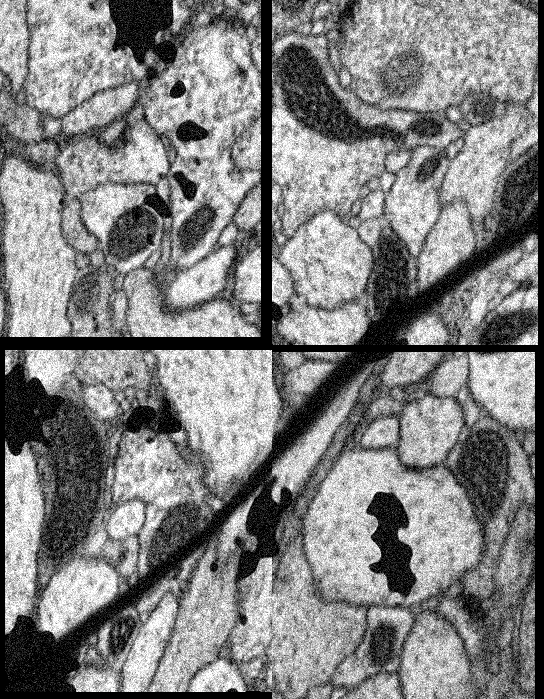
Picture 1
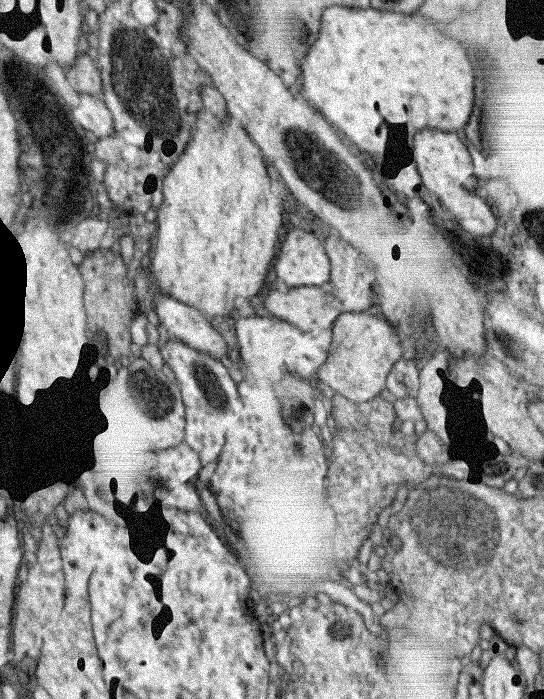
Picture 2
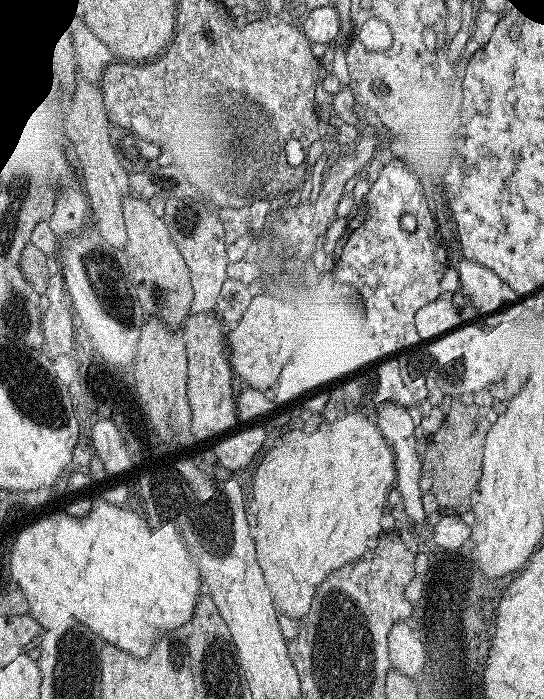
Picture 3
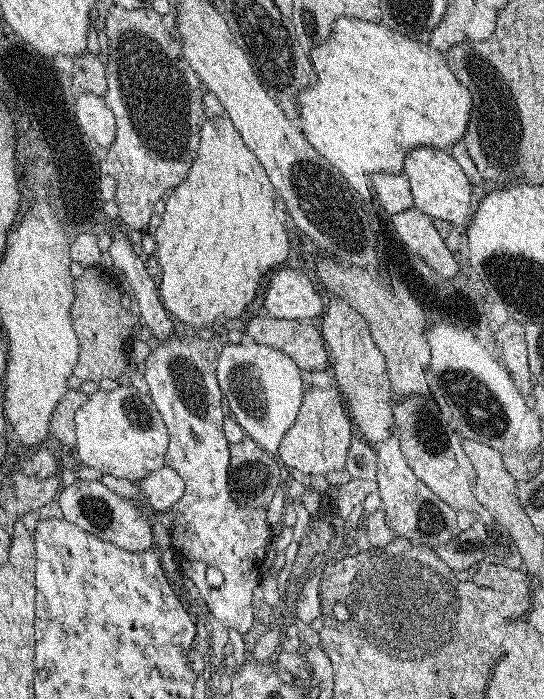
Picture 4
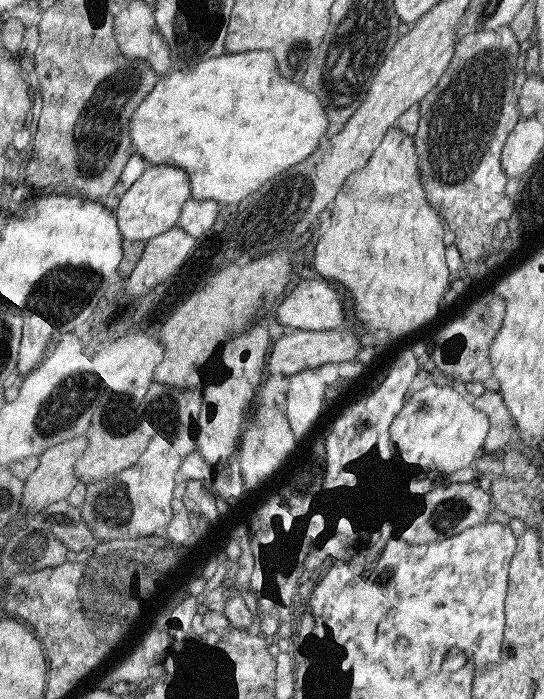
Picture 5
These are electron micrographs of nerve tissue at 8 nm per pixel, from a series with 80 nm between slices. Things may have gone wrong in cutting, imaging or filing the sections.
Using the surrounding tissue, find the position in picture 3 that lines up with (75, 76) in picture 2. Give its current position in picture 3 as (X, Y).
(407, 686)

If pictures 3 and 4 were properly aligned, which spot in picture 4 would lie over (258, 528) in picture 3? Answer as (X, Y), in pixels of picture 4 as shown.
(269, 197)

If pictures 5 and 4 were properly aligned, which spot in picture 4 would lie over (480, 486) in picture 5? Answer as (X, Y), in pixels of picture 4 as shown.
(74, 481)

